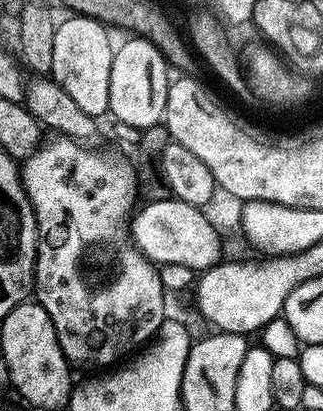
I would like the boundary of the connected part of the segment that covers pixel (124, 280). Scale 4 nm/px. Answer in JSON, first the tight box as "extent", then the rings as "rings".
{"extent":[20,135,168,366],"rings":[[[63,135],[51,137],[53,137],[51,141],[44,142],[45,140],[43,140],[20,165],[22,190],[26,193],[28,204],[32,207],[36,227],[38,228],[37,248],[34,255],[34,288],[32,293],[38,304],[44,307],[44,311],[48,311],[48,315],[58,332],[58,342],[64,351],[67,361],[75,366],[110,364],[110,366],[113,366],[115,363],[121,362],[127,355],[133,354],[139,347],[145,346],[157,334],[164,320],[162,312],[165,311],[166,300],[168,300],[167,294],[160,283],[160,275],[155,262],[145,256],[142,250],[135,244],[132,236],[132,214],[136,209],[136,206],[134,207],[134,196],[138,193],[138,177],[134,174],[133,163],[125,161],[118,153],[93,153],[86,146],[89,144],[83,143],[81,140]]]}

